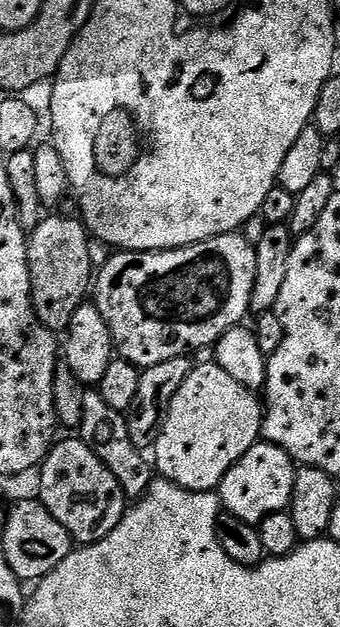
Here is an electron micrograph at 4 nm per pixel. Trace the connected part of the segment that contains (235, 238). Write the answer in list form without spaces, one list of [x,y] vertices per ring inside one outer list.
[[[234,233],[231,235],[216,235],[207,241],[192,243],[190,247],[176,247],[170,251],[117,251],[113,253],[107,263],[100,267],[95,275],[95,286],[91,291],[92,302],[96,304],[99,313],[103,315],[103,320],[110,329],[110,335],[113,338],[113,346],[116,354],[120,358],[134,363],[139,369],[159,365],[159,361],[171,361],[171,357],[180,355],[189,355],[192,347],[212,348],[227,329],[238,326],[242,322],[244,315],[250,314],[249,302],[251,301],[251,289],[255,285],[255,257],[257,248],[252,242],[244,239],[244,234]]]

